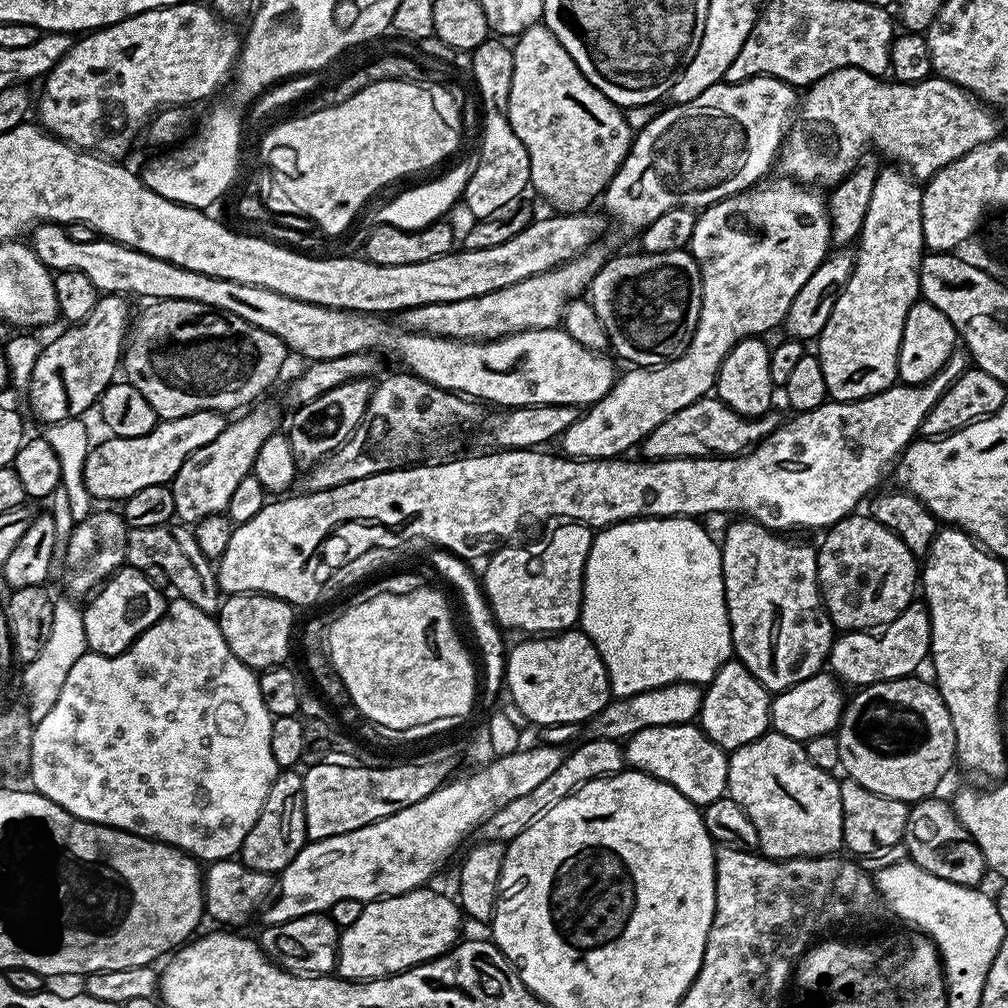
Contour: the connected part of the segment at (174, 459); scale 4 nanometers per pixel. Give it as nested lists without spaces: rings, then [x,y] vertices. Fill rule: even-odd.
[[[198,410],[194,414],[186,414],[182,418],[160,420],[142,438],[122,438],[109,435],[101,444],[93,443],[86,454],[84,481],[86,490],[93,501],[117,500],[123,502],[130,494],[138,494],[146,486],[159,484],[171,485],[172,479],[182,470],[182,462],[194,454],[194,450],[202,450],[222,434],[226,423],[225,413],[214,410]]]

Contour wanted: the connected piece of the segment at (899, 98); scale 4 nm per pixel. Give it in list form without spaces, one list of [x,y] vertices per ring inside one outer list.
[[[843,68],[814,81],[807,92],[808,97],[805,100],[803,97],[798,115],[788,129],[778,157],[778,168],[784,171],[781,173],[787,179],[805,186],[816,186],[816,183],[828,184],[827,186],[839,184],[865,159],[867,152],[864,151],[871,144],[882,155],[889,156],[892,159],[889,161],[907,169],[917,181],[927,182],[934,174],[938,174],[938,170],[950,166],[950,162],[970,154],[970,150],[995,140],[998,136],[997,113],[989,105],[966,89],[959,88],[954,82],[943,80],[935,74],[917,84],[902,84],[888,78],[871,76],[857,68]]]

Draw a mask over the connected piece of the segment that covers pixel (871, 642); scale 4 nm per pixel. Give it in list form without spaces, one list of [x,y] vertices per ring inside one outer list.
[[[913,602],[906,610],[902,610],[902,614],[898,614],[898,618],[894,618],[894,622],[885,624],[882,631],[840,632],[833,639],[826,664],[841,685],[856,684],[855,686],[863,686],[886,682],[887,680],[901,680],[903,676],[912,676],[915,673],[915,668],[923,660],[925,663],[929,659],[931,650],[932,635],[930,634],[930,618],[927,607],[923,603]]]

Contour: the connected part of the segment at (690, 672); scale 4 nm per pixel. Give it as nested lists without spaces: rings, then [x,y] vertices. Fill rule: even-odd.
[[[641,516],[638,520],[627,520],[621,524],[612,524],[601,528],[592,537],[590,554],[586,558],[584,571],[584,601],[580,607],[579,627],[594,642],[602,662],[606,666],[608,686],[611,695],[616,698],[642,694],[646,690],[661,688],[667,684],[711,684],[714,674],[727,660],[733,659],[732,631],[730,618],[726,610],[726,594],[722,578],[721,545],[703,528],[699,519],[690,516]]]

